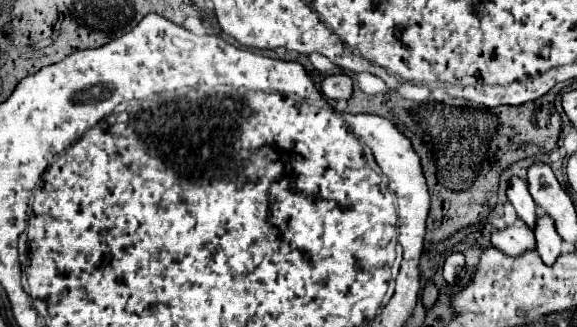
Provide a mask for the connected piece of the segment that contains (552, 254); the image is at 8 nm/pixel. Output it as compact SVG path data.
M539 213L533 233L537 239L537 251L539 251L541 259L547 265L551 265L561 255L561 237L555 231L553 219L549 219L549 215L545 215L545 213Z

